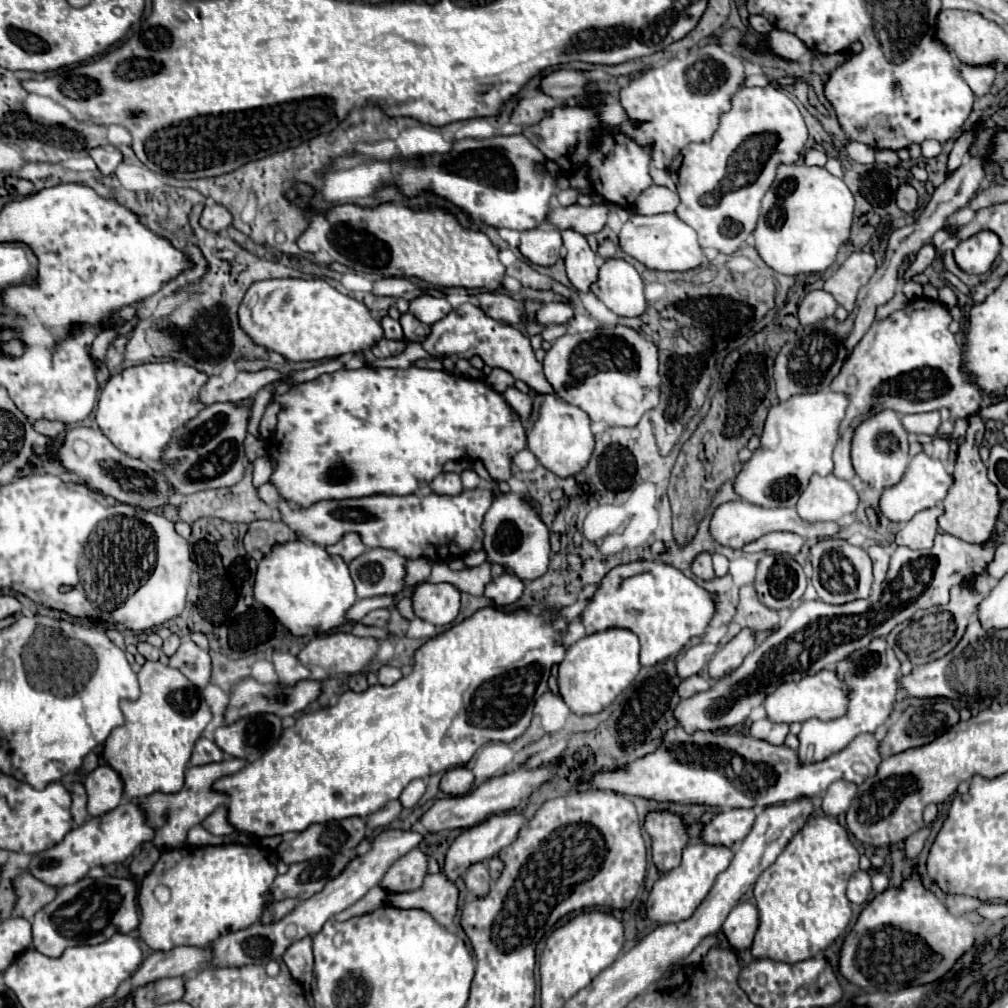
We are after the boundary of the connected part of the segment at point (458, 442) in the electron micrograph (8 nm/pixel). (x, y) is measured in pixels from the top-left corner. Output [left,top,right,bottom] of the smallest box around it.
[268,366,526,506]

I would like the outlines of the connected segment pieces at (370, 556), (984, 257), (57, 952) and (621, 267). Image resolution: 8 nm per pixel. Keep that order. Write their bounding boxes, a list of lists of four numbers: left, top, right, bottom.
[[348,550,404,598],[954,232,1002,274],[32,876,138,958],[590,258,646,316]]

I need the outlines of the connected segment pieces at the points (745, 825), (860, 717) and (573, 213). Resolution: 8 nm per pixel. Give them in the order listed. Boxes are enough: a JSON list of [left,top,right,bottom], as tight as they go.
[[704,808,756,848],[798,638,900,764],[546,204,608,236]]

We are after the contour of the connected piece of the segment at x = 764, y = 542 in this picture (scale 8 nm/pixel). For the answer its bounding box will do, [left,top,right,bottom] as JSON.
[742,532,804,554]

